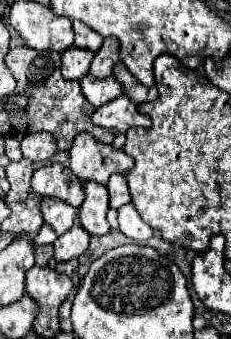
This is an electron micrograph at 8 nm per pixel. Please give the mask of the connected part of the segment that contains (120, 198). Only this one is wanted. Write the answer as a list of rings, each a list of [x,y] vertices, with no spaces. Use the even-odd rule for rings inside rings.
[[[121,173],[111,175],[109,183],[107,183],[107,189],[109,189],[109,199],[111,199],[111,207],[113,209],[119,209],[121,205],[125,205],[125,203],[131,201],[125,175],[121,175]]]

